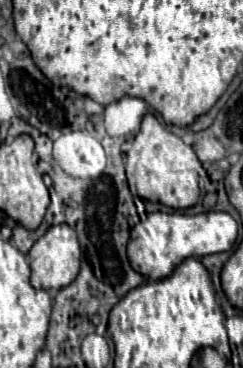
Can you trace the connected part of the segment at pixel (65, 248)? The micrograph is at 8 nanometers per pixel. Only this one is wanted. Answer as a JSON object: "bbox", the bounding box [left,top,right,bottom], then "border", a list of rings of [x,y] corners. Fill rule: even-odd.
{"bbox":[28,224,82,290],"border":[[[58,224],[52,226],[28,252],[30,256],[30,266],[32,266],[32,286],[34,288],[44,288],[44,290],[60,290],[74,282],[74,278],[80,272],[80,258],[82,250],[76,238],[76,232],[68,224]]]}

